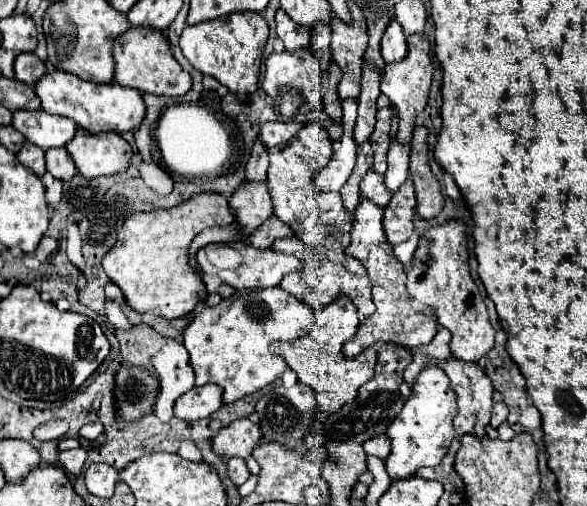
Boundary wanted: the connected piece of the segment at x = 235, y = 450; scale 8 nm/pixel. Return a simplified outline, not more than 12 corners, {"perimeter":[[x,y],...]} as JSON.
{"perimeter":[[249,418],[219,430],[213,452],[221,458],[249,458],[261,430]]}

